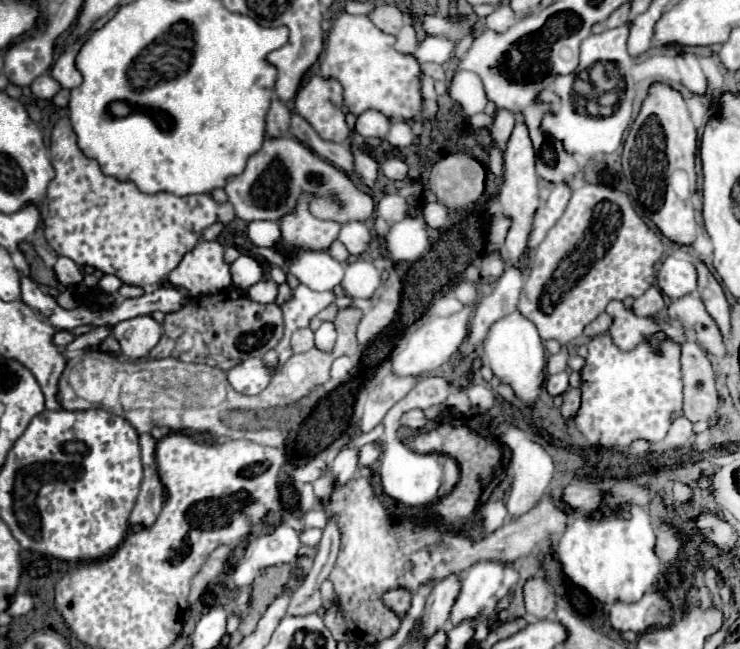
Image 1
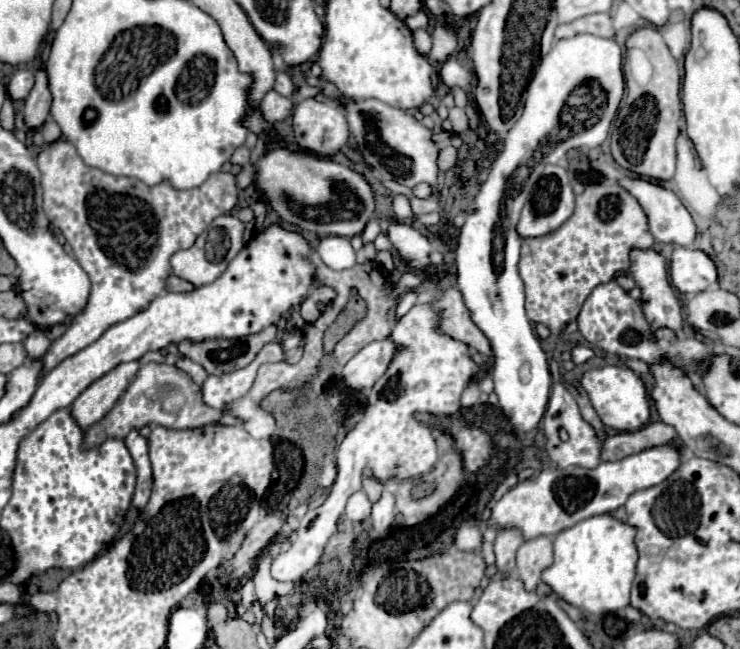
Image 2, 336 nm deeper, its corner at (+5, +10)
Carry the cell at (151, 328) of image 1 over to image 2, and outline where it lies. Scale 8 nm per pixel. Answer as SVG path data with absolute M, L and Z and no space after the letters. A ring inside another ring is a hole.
M123 362L115 366L111 372L95 380L71 406L73 416L81 428L89 428L91 424L99 422L111 406L119 400L131 378L137 374L139 362Z

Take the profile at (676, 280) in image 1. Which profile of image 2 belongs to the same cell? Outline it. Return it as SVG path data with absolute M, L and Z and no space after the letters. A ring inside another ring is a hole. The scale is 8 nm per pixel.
M677 246L671 256L671 282L683 294L697 294L717 282L717 270L705 252Z

